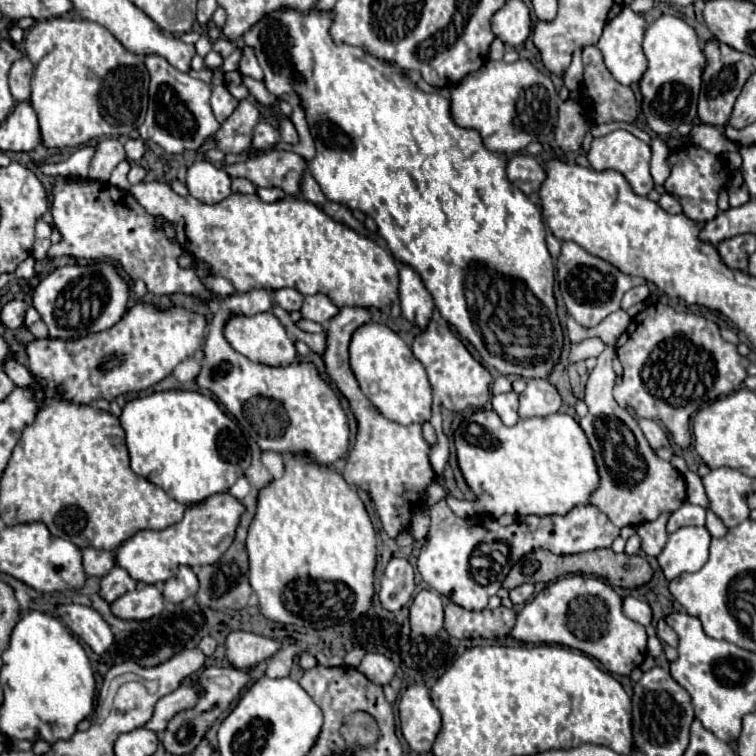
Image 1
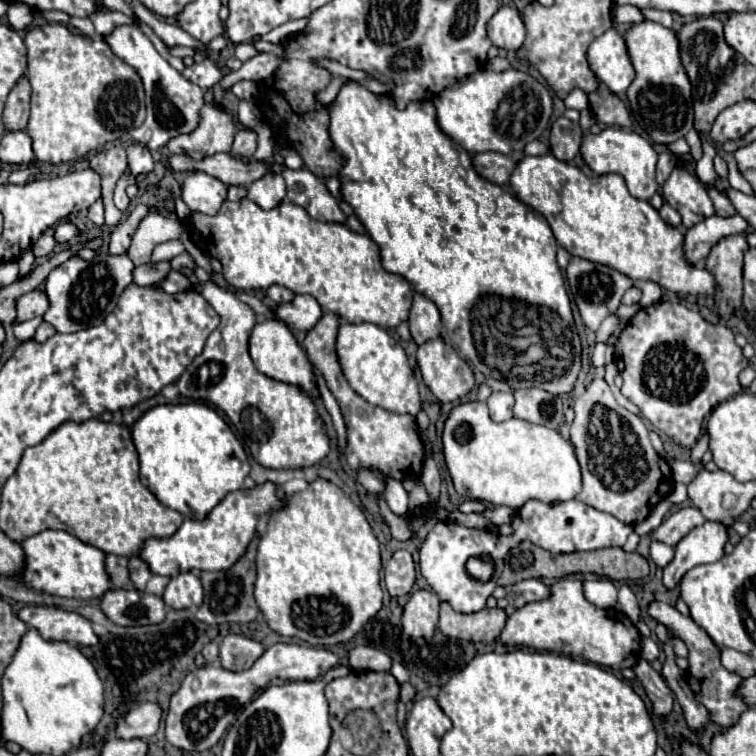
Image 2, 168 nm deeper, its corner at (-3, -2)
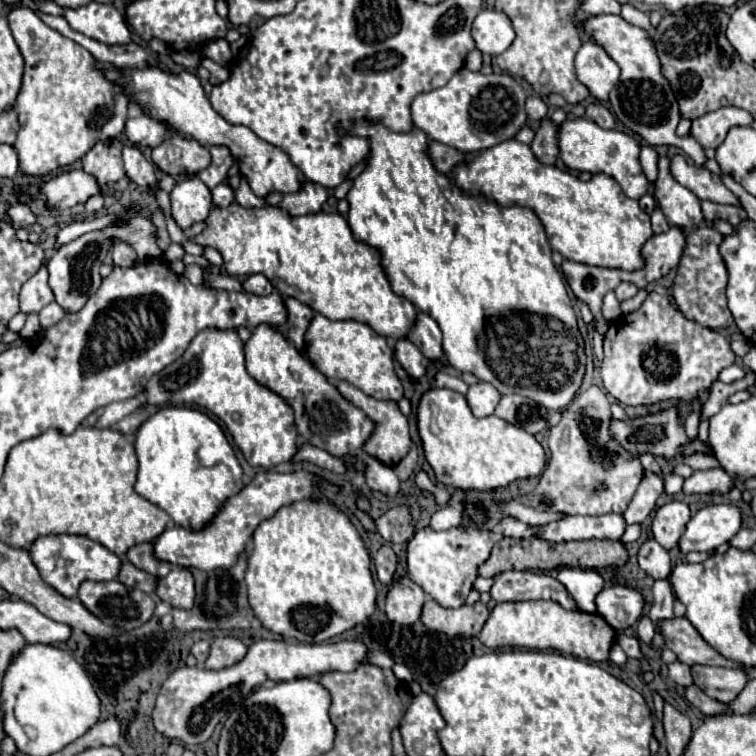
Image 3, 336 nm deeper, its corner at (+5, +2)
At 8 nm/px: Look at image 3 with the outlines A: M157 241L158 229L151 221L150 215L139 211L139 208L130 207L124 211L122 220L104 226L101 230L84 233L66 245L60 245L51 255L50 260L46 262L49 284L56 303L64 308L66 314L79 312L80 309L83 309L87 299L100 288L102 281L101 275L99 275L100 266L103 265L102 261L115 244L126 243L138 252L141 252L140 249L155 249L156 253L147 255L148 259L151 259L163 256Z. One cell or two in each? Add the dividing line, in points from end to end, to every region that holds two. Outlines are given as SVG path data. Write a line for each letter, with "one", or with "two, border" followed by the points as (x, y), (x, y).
A: one

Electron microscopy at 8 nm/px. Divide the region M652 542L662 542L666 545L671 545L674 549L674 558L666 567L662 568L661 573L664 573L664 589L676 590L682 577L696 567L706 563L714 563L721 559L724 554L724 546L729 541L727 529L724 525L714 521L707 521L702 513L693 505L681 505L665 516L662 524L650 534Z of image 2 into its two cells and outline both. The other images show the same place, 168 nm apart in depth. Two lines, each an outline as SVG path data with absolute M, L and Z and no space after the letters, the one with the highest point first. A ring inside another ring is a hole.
M681 505L665 516L662 524L652 530L652 542L662 542L675 547L689 531L704 524L706 518L693 505Z
M705 521L704 524L689 531L674 549L674 558L666 567L662 568L661 573L664 573L664 589L676 590L678 589L679 583L682 577L690 571L690 569L696 567L696 565L703 565L706 563L714 563L721 559L724 554L724 546L729 541L727 535L727 529L724 525L716 523L714 521Z

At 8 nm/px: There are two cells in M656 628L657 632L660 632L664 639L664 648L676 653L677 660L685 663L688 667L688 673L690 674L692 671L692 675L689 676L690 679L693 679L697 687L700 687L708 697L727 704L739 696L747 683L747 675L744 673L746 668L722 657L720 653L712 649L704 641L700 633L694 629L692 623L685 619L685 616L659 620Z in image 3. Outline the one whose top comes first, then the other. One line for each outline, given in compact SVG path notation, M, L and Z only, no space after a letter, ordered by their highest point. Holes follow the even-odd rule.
M685 616L659 620L656 628L664 639L664 648L676 653L677 660L685 663L687 667L700 664L746 669L743 665L722 657L712 649Z
M696 664L688 667L689 674L691 671L689 677L697 687L708 697L725 704L735 700L747 683L743 669Z

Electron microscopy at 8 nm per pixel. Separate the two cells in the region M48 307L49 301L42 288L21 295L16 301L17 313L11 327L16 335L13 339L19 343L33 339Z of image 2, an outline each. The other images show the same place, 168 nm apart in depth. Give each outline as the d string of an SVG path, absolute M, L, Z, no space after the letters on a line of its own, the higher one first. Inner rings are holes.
M42 288L24 293L16 301L16 318L14 324L29 321L33 317L43 316L49 307L48 298Z
M43 316L33 317L29 321L23 321L23 323L13 324L11 330L14 329L14 340L21 343L24 341L28 341L29 339L33 339L38 326L43 322Z

